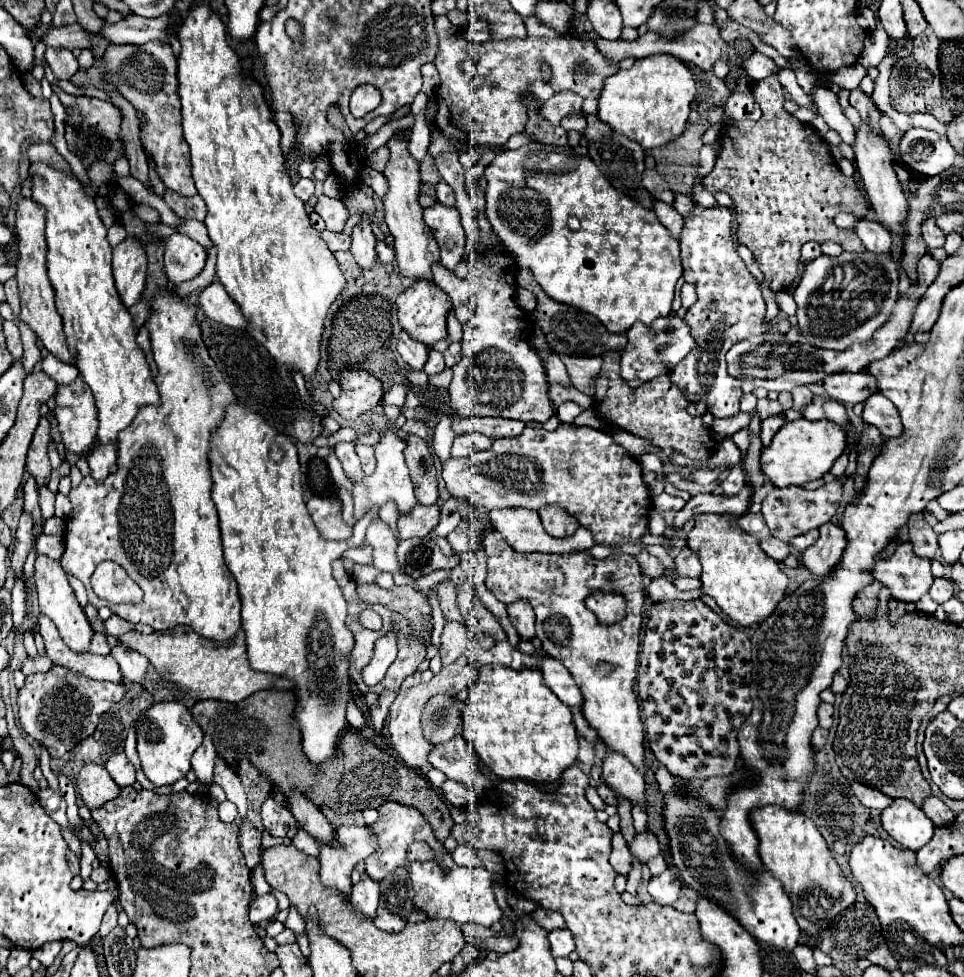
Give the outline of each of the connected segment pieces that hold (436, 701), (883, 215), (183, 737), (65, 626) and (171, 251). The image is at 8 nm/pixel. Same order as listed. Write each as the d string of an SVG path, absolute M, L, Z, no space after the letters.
M446 694L434 696L426 706L422 726L430 744L452 740L458 732L462 732L460 702Z
M860 124L856 128L856 140L854 140L854 154L856 154L856 168L860 172L860 178L864 182L864 190L866 196L872 204L872 210L876 212L876 218L882 226L890 226L902 240L904 240L904 230L902 230L902 220L906 218L908 210L906 210L906 196L902 194L902 188L898 184L896 172L892 168L892 154L886 146L884 134L882 130L874 130L868 124Z
M158 702L146 708L136 720L136 750L142 760L142 772L156 786L174 784L190 770L190 758L202 744L202 730L190 710L180 702Z
M38 556L36 562L34 562L34 584L36 584L36 592L38 592L38 602L40 602L40 612L46 614L58 628L62 640L66 642L66 646L74 652L86 652L88 646L90 646L90 638L92 638L92 628L90 628L90 622L84 614L84 610L80 608L70 584L68 584L68 578L66 578L66 572L62 570L60 562L58 560L52 560L48 556Z
M176 232L166 240L166 252L164 252L164 268L166 268L166 276L172 284L180 284L186 280L196 278L202 268L206 264L206 256L204 256L204 248Z

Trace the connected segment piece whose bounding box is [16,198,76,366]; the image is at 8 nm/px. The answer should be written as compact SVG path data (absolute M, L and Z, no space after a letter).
M18 198L18 210L16 210L16 236L18 236L18 252L20 260L16 264L16 280L20 288L20 300L22 300L22 312L20 318L36 332L36 336L42 340L44 348L54 354L56 358L62 358L64 364L76 362L76 354L66 344L66 336L62 330L62 318L56 312L54 306L54 290L48 280L46 272L46 236L44 236L44 210L42 206L34 204L30 198Z

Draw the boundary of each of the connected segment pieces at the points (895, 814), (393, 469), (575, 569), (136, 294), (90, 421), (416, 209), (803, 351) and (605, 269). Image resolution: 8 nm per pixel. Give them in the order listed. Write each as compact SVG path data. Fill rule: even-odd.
M894 800L882 814L882 828L888 836L898 842L902 848L918 852L924 844L932 840L934 824L932 820L908 800Z
M386 426L380 442L374 448L376 448L376 470L374 470L374 474L366 476L364 482L360 482L352 490L352 494L354 494L354 520L356 522L360 518L364 518L368 506L372 506L372 504L384 504L386 500L394 500L398 504L398 512L400 514L410 512L412 506L416 504L416 502L402 502L402 478L404 478L404 448L406 448L406 440L400 438L390 426Z
M488 528L482 540L486 554L488 554L488 576L486 588L506 606L516 600L526 600L534 614L536 614L536 638L542 642L542 648L556 660L564 662L572 678L582 690L584 698L584 718L588 724L598 730L598 736L608 746L608 750L616 750L626 758L632 758L636 766L644 768L644 732L640 720L640 708L636 694L632 690L638 666L638 650L640 650L640 624L642 624L642 606L644 606L644 592L642 592L642 574L638 562L628 554L612 554L604 560L594 558L590 552L564 552L564 554L520 554L508 546L506 538ZM594 592L616 592L626 600L626 616L622 622L616 624L602 624L598 618L588 612L586 598Z
M132 236L114 248L112 274L118 296L126 308L134 306L146 288L146 264L144 246Z
M78 376L68 386L58 386L56 420L62 442L70 452L88 452L96 440L98 414L92 402L92 392Z
M398 130L394 132L394 136L386 142L386 148L390 150L390 158L388 164L384 168L384 176L388 180L388 192L384 196L384 218L386 224L390 228L390 234L394 236L394 250L396 250L396 262L398 262L398 270L408 276L408 278L428 278L432 280L432 264L438 262L440 252L438 252L438 244L432 238L432 232L428 230L428 226L422 220L422 206L418 202L420 196L420 162L416 158L412 158L412 154L408 152L408 132Z
M928 254L918 262L916 284L910 286L906 290L906 294L900 294L900 298L896 302L896 310L892 310L892 318L888 318L888 322L884 326L880 326L880 330L876 330L870 344L858 344L856 342L856 346L850 346L844 352L820 350L820 348L812 348L810 344L800 344L800 342L792 344L792 342L788 342L788 338L784 334L778 334L778 332L764 332L760 336L744 338L730 348L730 352L726 354L728 374L732 374L732 378L738 378L738 380L750 380L754 386L764 388L768 392L782 392L782 390L792 390L794 386L800 386L800 384L818 382L830 374L860 372L872 360L886 358L896 348L898 340L906 338L914 310L916 310L918 302L924 298L926 288L934 282L938 270L940 270L940 264L934 258L930 258Z
M528 144L522 146L518 150L504 150L500 152L484 170L484 178L488 180L488 188L486 188L486 218L490 220L492 228L496 230L498 238L508 246L510 254L514 256L518 266L528 266L536 278L536 282L542 286L544 292L550 294L550 298L580 308L584 312L594 314L596 318L600 318L600 322L604 322L604 326L608 328L608 332L612 334L622 334L626 332L634 322L642 322L646 326L650 326L656 318L660 316L668 316L670 314L670 306L672 306L672 298L674 298L674 286L678 282L678 278L682 276L682 262L680 262L680 244L678 240L668 232L668 228L656 218L654 210L644 210L644 206L640 206L638 202L632 202L628 196L620 194L608 180L606 176L594 166L594 162L588 156L580 156L576 154L572 148L568 146L542 146L542 144ZM542 164L570 164L570 172L544 172L540 166ZM576 216L580 220L580 228L578 230L570 230L568 228L568 218Z

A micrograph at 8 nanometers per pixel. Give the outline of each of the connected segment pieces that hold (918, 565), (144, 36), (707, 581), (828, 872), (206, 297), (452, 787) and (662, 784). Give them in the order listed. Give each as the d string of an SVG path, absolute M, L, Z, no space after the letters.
M900 542L890 560L876 560L876 566L872 566L872 576L888 586L892 596L902 602L918 602L930 590L934 580L930 572L930 560L916 556L910 542Z
M134 14L112 26L104 24L104 38L112 44L144 44L148 40L168 40L166 26L168 14L152 20Z
M698 514L694 528L686 536L688 548L700 556L702 562L702 590L712 596L722 612L738 626L748 628L764 622L786 596L788 578L780 566L764 554L760 540L746 534L730 514Z
M776 804L756 808L752 810L752 828L760 838L760 860L784 884L784 892L792 900L794 916L802 930L818 936L818 932L830 924L830 918L856 902L852 882L842 874L840 866L832 858L816 824L802 812L784 810L784 806Z
M212 282L208 288L204 288L198 304L206 312L208 318L224 326L230 326L234 330L246 330L248 326L240 306L236 306L236 302L228 296L228 292L224 290L220 282Z
M450 778L444 782L442 792L444 792L446 800L454 806L464 806L472 798L472 790L464 782L456 782L456 780L450 780Z
M661 766L655 774L656 781L658 782L659 789L663 794L666 794L666 792L669 792L672 789L672 786L674 784L674 780L672 778L672 775L668 772L668 770Z

